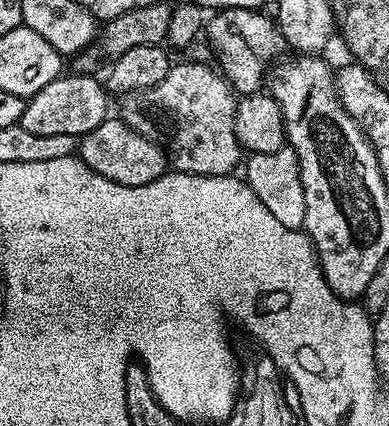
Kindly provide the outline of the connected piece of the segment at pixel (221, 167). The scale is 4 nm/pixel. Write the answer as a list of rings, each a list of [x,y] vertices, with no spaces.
[[[173,64],[168,70],[166,79],[162,79],[152,89],[147,90],[143,94],[144,109],[148,112],[148,117],[161,129],[162,132],[168,133],[170,140],[176,144],[176,157],[174,153],[174,169],[178,173],[197,173],[198,175],[214,175],[215,177],[227,177],[233,172],[232,169],[240,161],[240,153],[242,154],[242,146],[236,138],[236,103],[238,100],[237,94],[234,92],[231,85],[224,79],[223,76],[215,68],[211,69],[208,65],[176,65]]]

